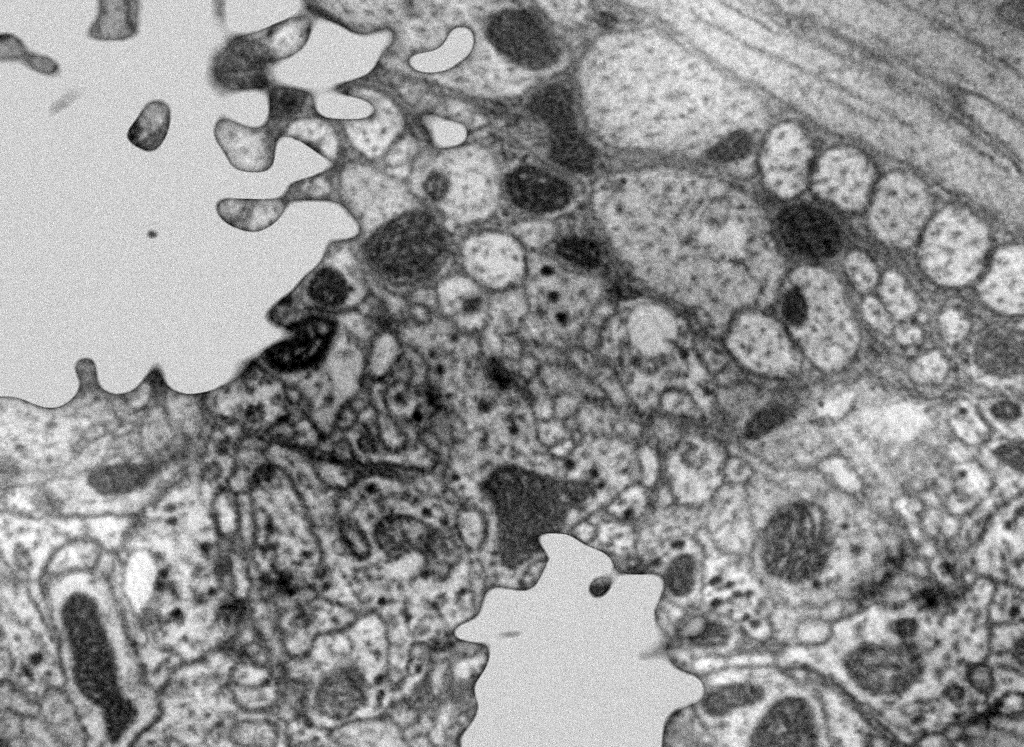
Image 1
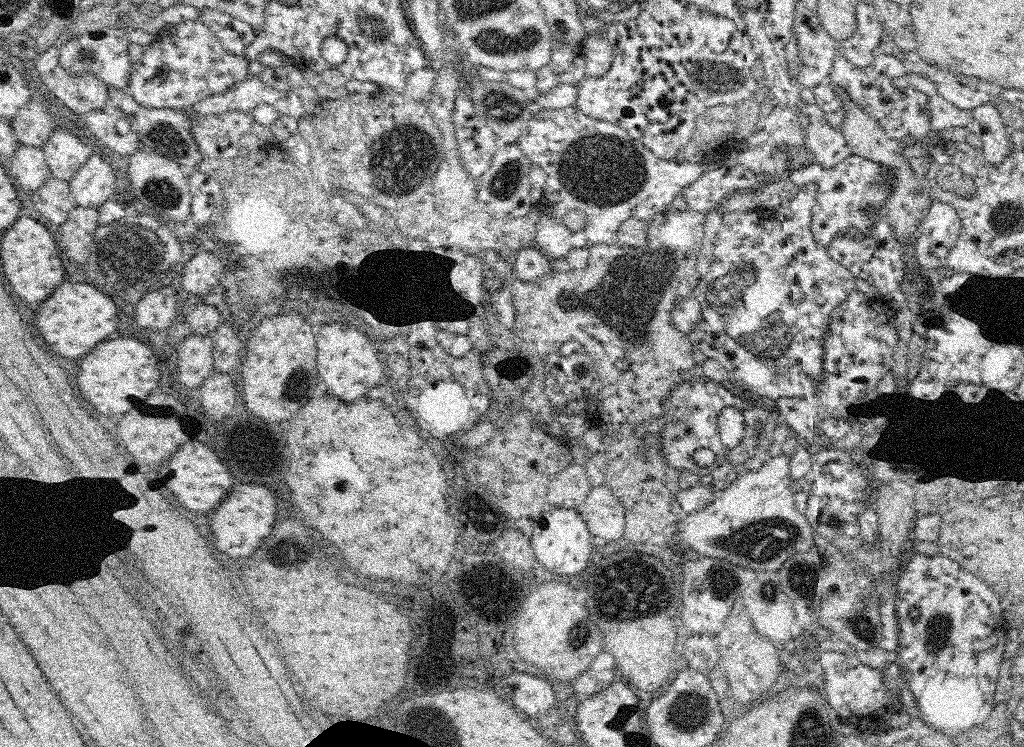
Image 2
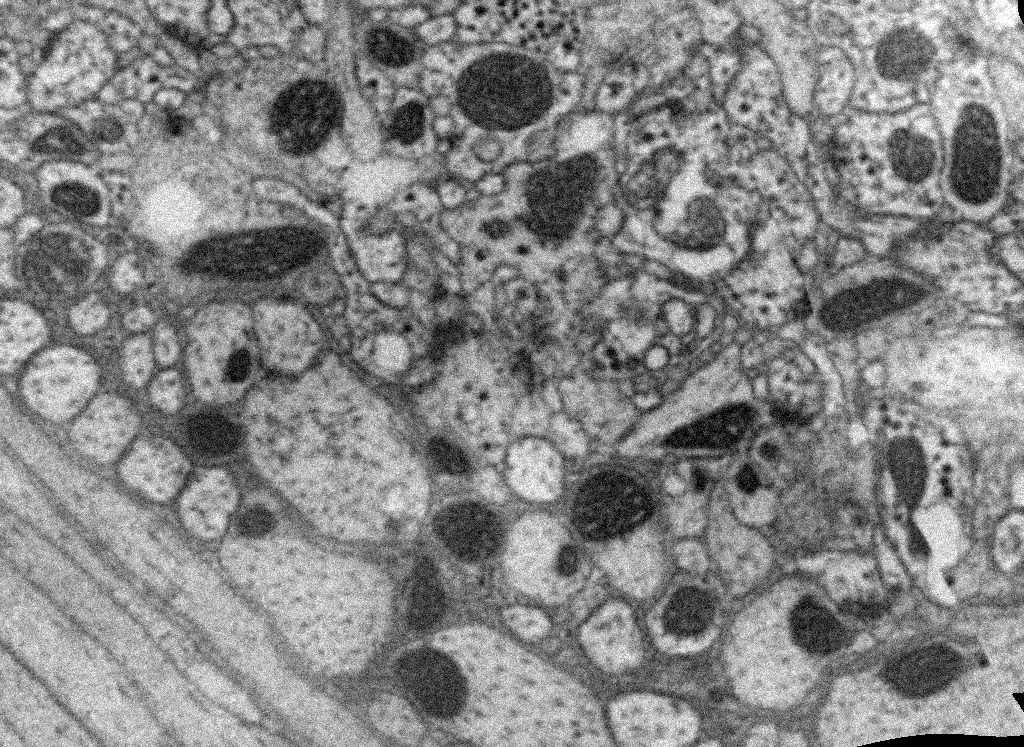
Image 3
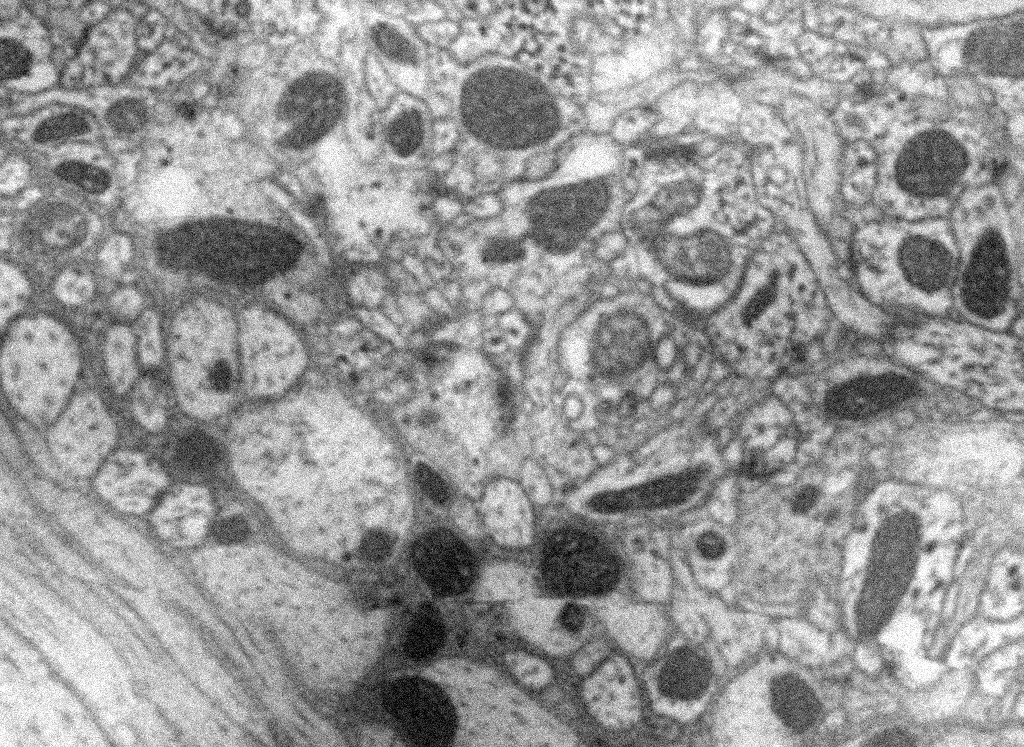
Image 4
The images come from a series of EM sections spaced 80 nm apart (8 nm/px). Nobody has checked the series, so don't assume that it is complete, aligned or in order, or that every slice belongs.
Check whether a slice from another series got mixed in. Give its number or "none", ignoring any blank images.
none

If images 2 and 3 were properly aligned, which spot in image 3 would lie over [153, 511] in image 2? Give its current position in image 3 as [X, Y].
[124, 509]

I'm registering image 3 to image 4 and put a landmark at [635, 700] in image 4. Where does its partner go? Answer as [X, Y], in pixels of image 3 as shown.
[635, 647]

